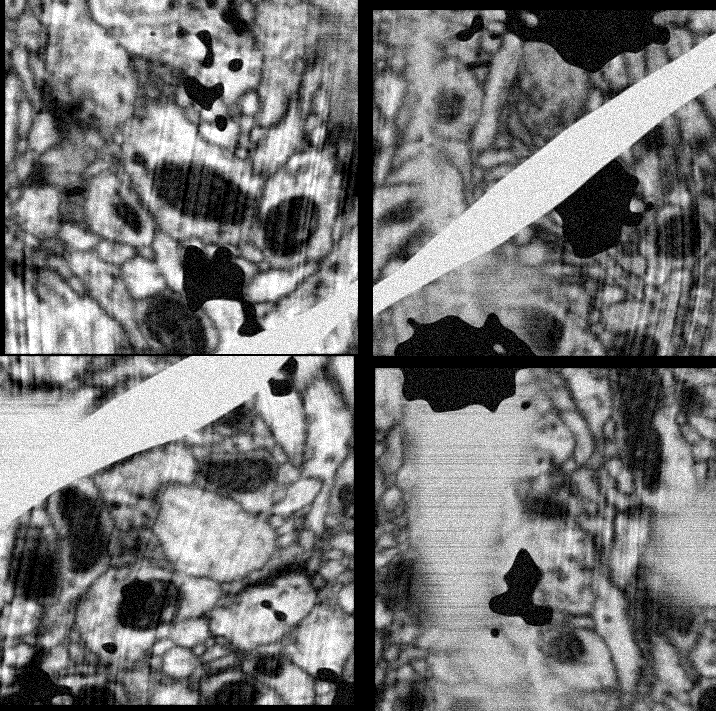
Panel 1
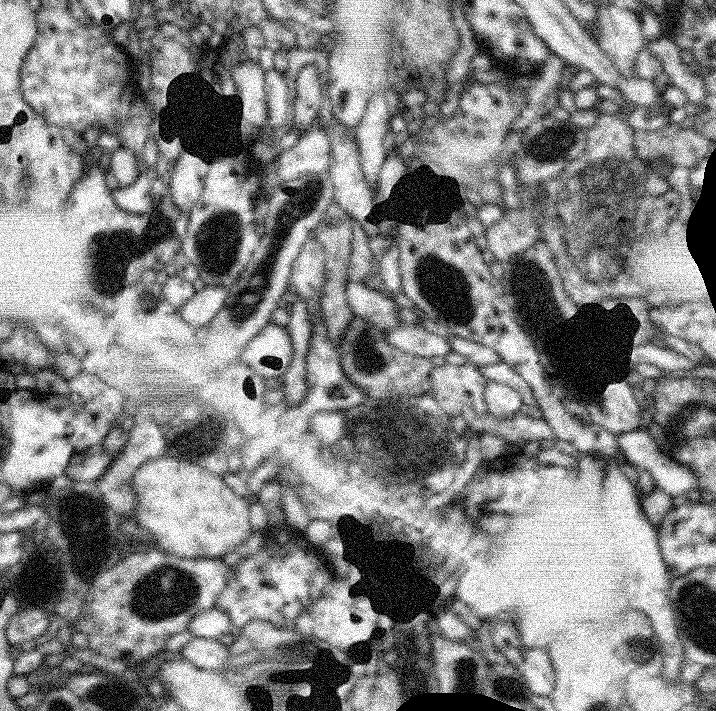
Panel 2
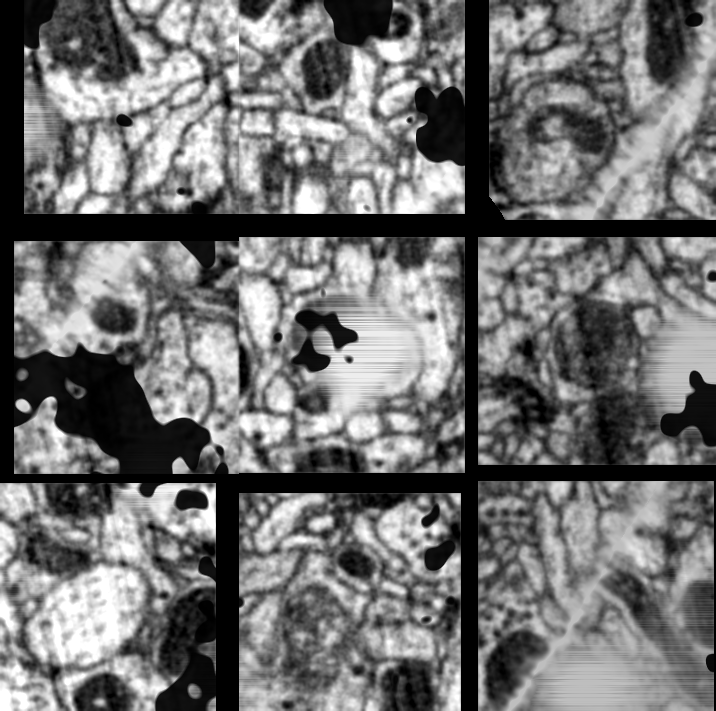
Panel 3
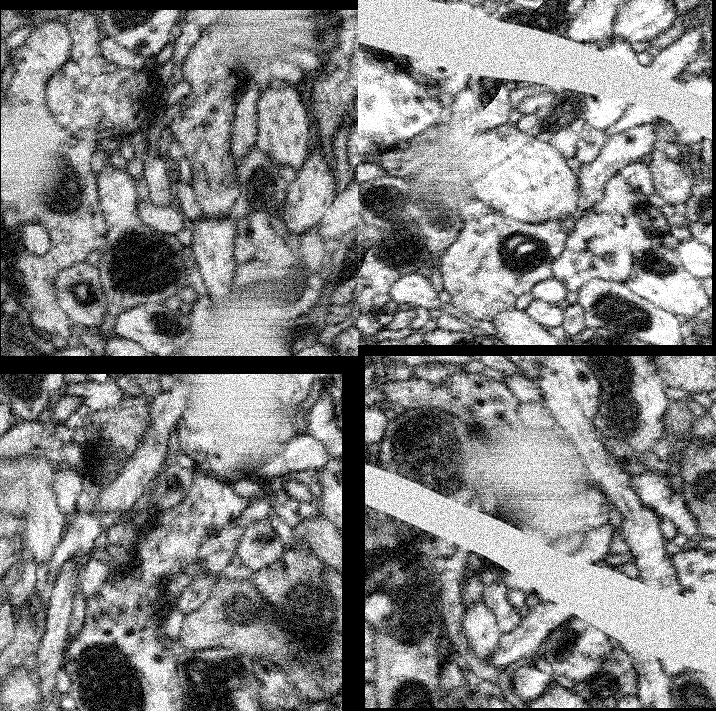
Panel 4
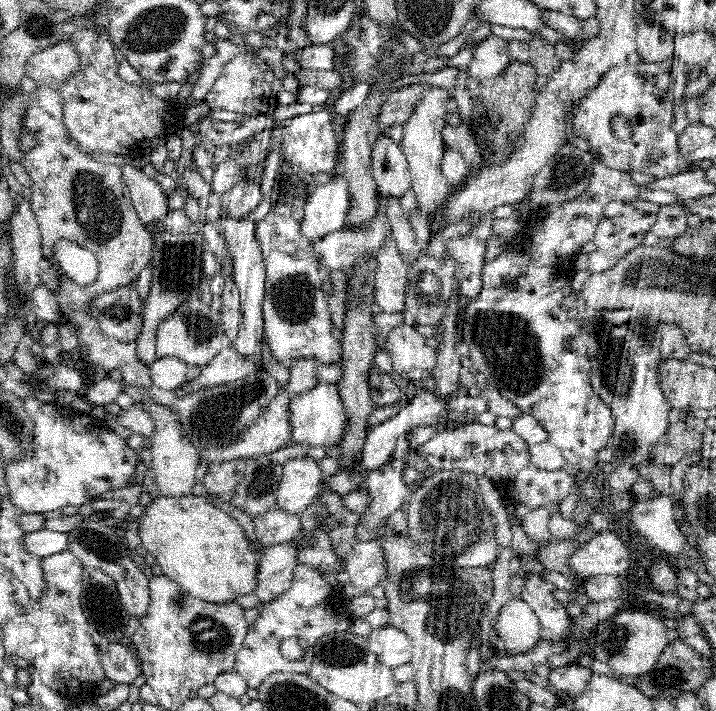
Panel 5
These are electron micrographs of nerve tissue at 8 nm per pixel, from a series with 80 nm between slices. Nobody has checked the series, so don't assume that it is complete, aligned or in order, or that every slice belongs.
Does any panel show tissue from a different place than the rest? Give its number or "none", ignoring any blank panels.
none

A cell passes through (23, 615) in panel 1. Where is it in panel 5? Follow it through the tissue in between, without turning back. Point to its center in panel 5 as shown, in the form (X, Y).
(118, 664)

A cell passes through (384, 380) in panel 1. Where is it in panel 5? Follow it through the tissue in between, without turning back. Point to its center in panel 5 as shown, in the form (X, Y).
(321, 417)

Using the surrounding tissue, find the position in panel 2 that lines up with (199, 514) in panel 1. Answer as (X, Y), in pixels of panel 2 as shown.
(178, 489)

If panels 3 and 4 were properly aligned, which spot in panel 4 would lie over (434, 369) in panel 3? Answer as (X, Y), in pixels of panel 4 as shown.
(46, 306)

